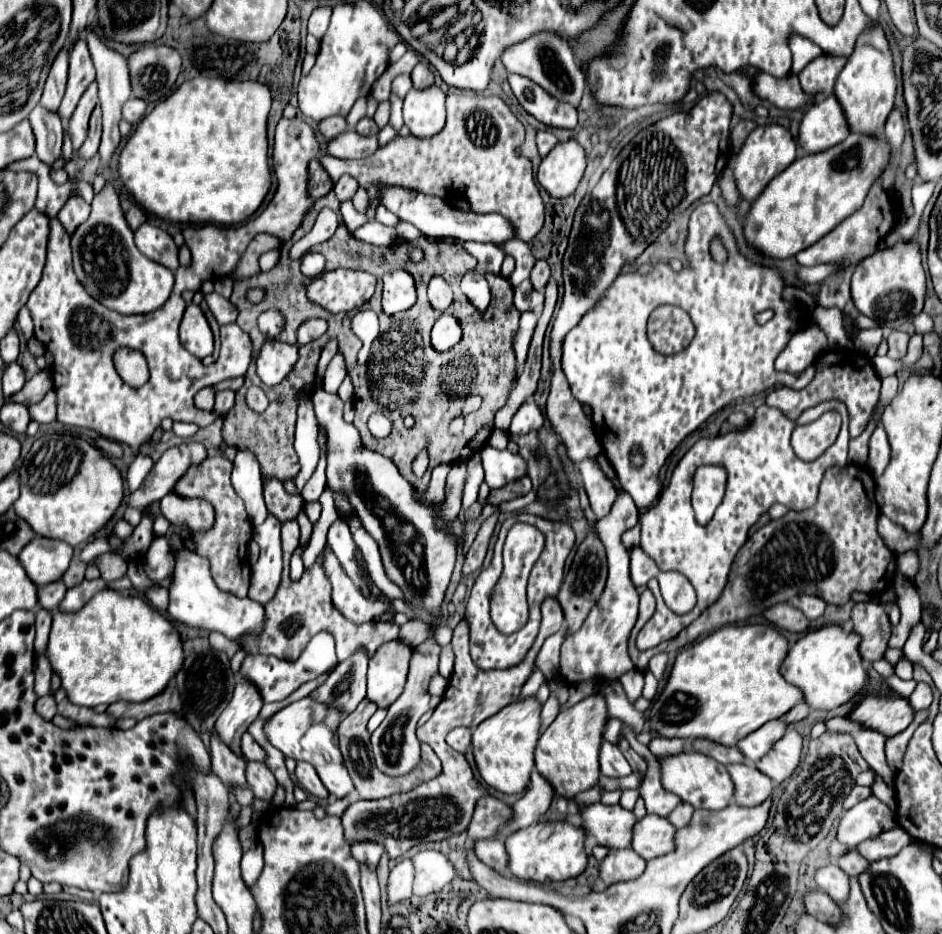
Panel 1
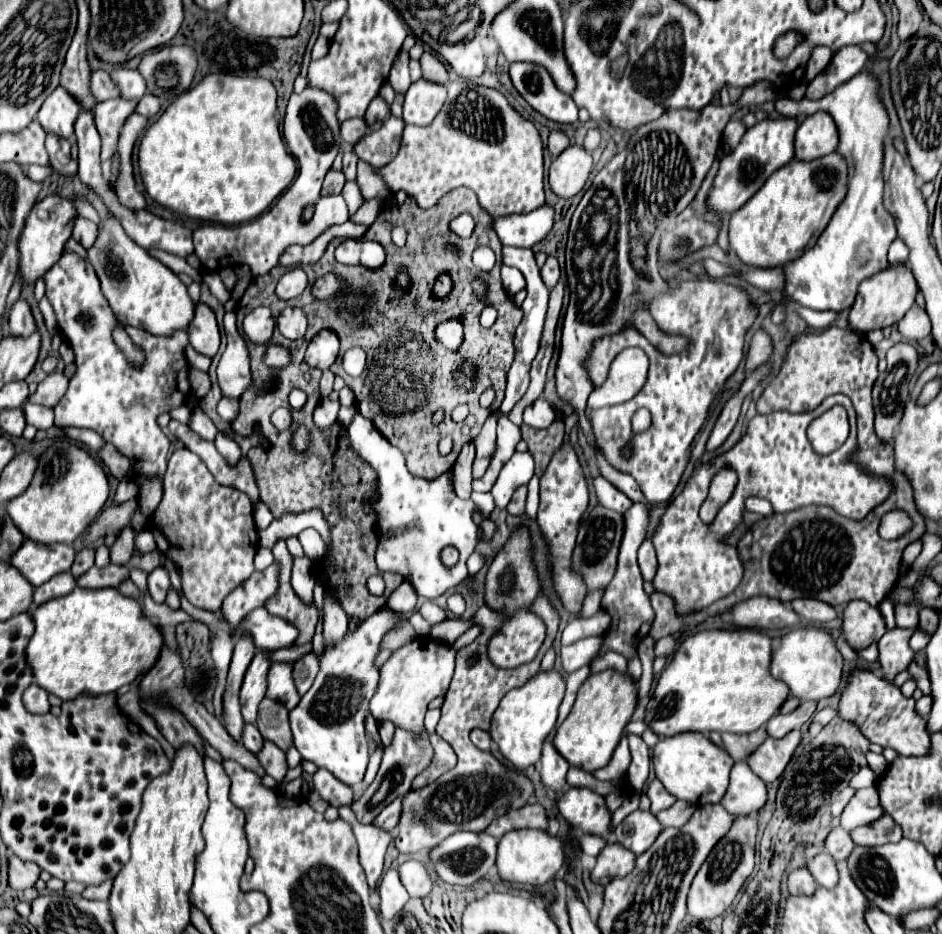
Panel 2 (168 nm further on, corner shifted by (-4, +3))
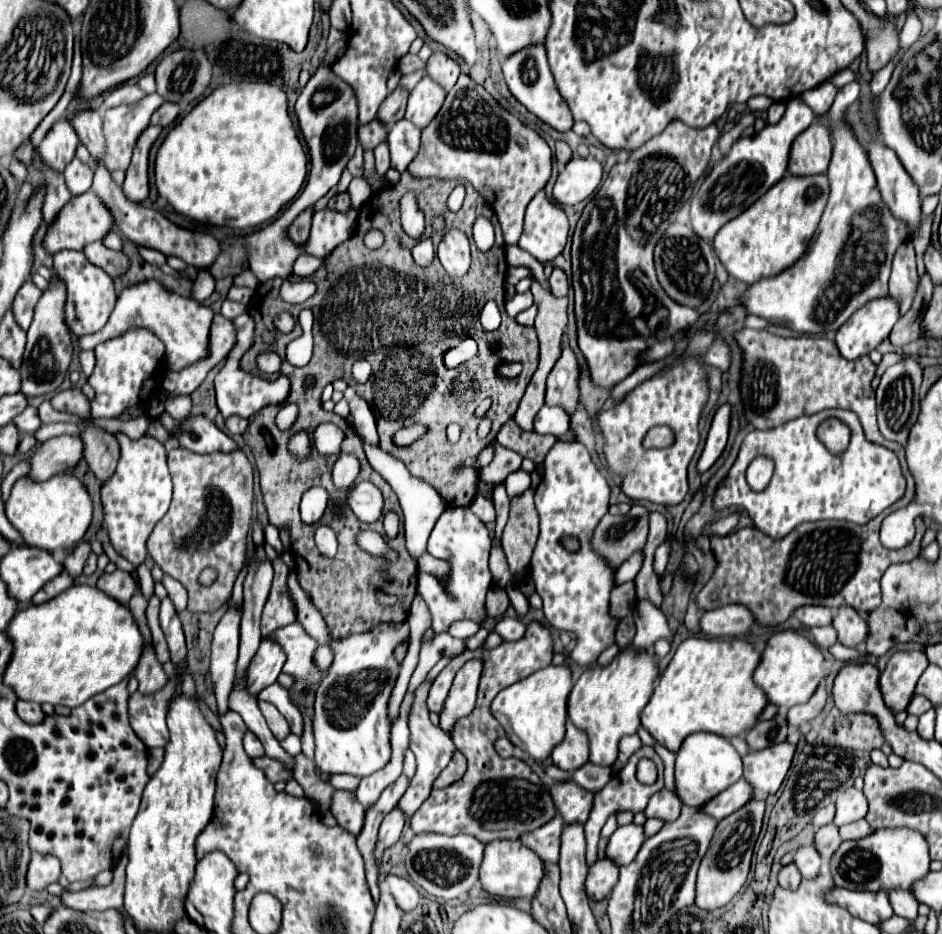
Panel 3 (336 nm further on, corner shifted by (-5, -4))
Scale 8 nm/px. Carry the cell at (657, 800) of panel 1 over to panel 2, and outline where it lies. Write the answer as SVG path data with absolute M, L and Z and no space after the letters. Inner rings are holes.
M657 778L649 784L647 796L649 796L649 800L651 800L651 812L653 812L653 814L657 814L659 810L665 810L665 808L669 808L669 806L673 806L675 800L677 800L677 798L671 796L669 792L665 792L665 786L663 786L661 780L657 780Z

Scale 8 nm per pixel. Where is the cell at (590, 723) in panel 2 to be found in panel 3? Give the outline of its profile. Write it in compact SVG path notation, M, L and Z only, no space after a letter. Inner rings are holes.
M630 647L620 651L608 665L594 665L582 673L568 697L568 717L572 723L588 735L590 763L612 767L618 757L618 741L624 735L634 735L640 727L640 713L646 707L656 681L656 665L648 651L632 651Z

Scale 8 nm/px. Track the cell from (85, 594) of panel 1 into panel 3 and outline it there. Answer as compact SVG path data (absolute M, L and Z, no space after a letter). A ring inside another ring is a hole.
M116 569L114 573L102 573L96 585L98 585L100 591L104 591L110 597L118 599L122 605L128 605L130 597L136 591L134 577L130 573L126 573L126 571L120 571L120 569Z

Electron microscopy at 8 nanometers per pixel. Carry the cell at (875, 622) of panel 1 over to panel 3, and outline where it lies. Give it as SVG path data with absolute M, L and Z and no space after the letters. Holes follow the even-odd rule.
M840 607L832 621L838 631L838 641L846 647L858 647L858 643L866 641L868 621L860 617L860 613L852 607Z

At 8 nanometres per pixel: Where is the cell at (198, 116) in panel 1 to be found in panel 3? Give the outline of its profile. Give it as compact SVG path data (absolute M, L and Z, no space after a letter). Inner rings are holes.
M268 81L216 87L170 129L154 161L154 183L174 211L218 227L252 229L274 219L302 189L308 157L288 117L286 93Z

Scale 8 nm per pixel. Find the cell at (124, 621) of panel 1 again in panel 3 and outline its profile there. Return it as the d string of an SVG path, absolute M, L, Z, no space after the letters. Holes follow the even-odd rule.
M74 585L70 591L50 599L50 603L30 605L28 609L20 609L14 617L16 619L8 627L8 637L14 643L14 655L6 669L4 683L10 685L24 701L66 705L70 709L78 707L92 695L106 691L132 675L144 651L144 639L128 607L102 593L98 587Z

